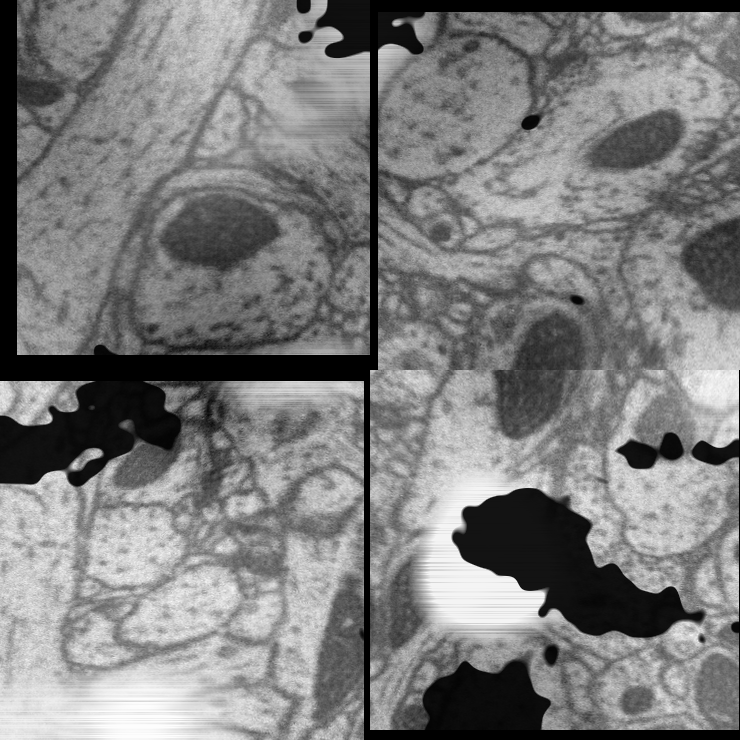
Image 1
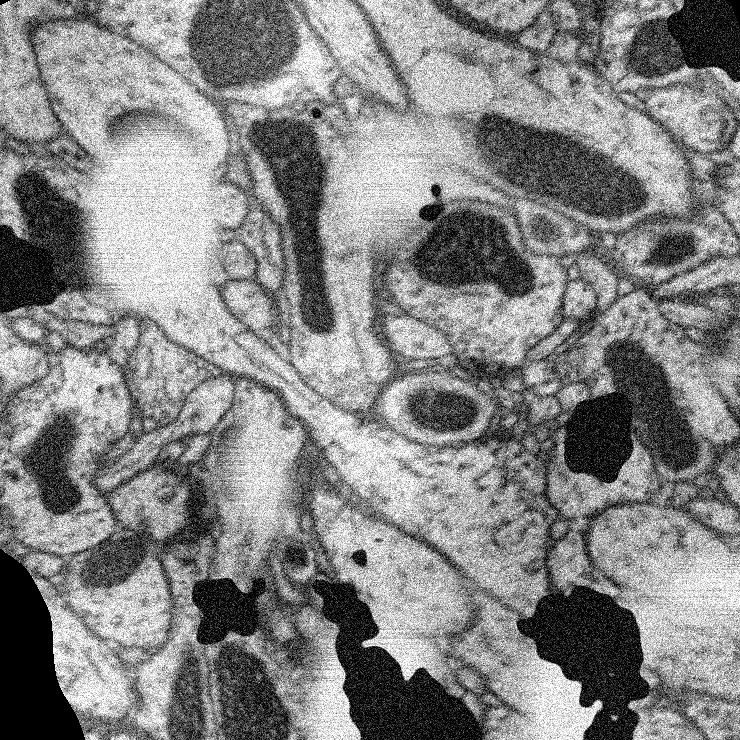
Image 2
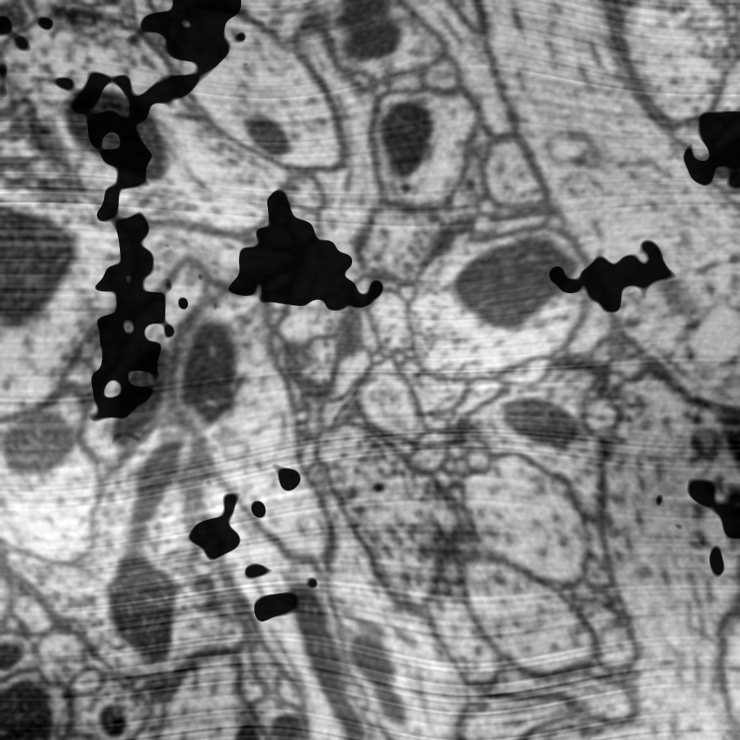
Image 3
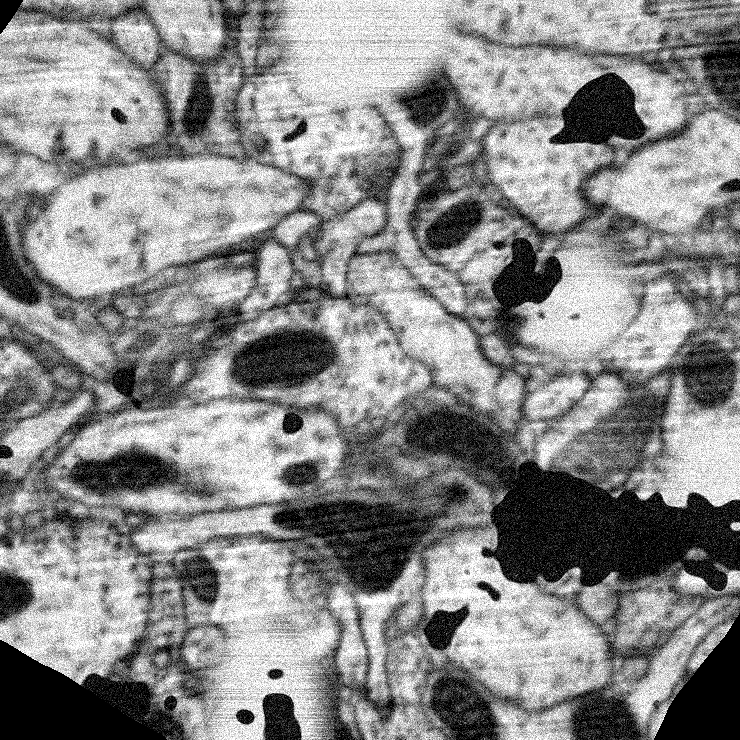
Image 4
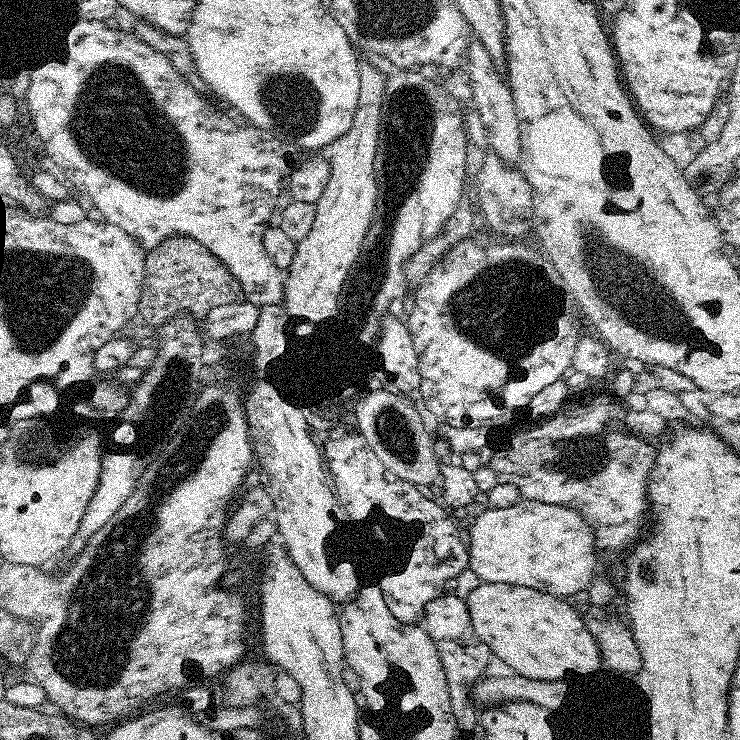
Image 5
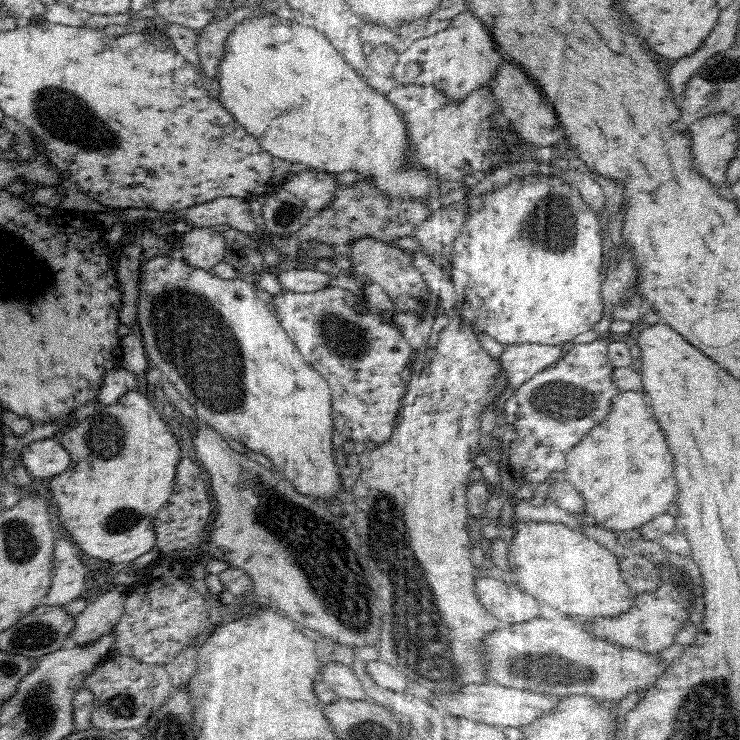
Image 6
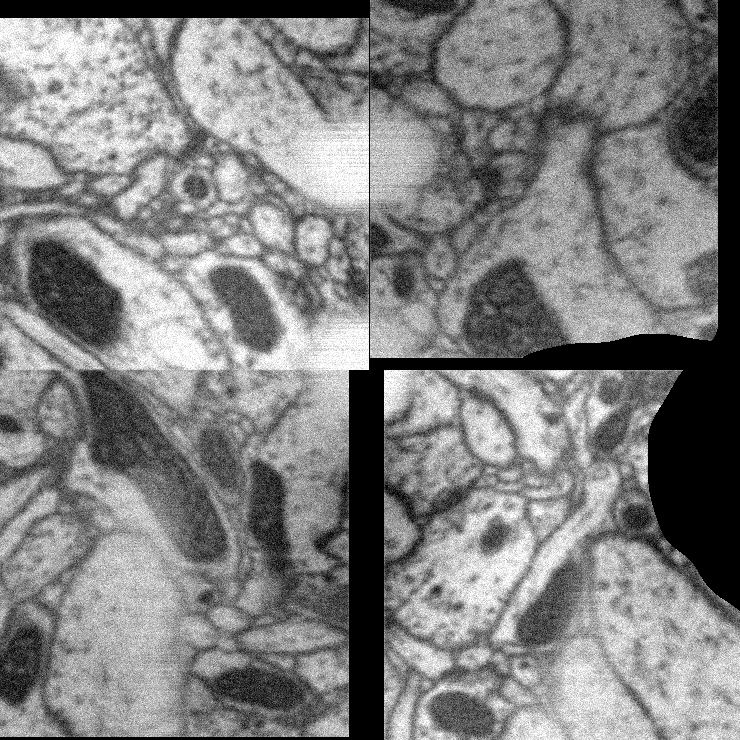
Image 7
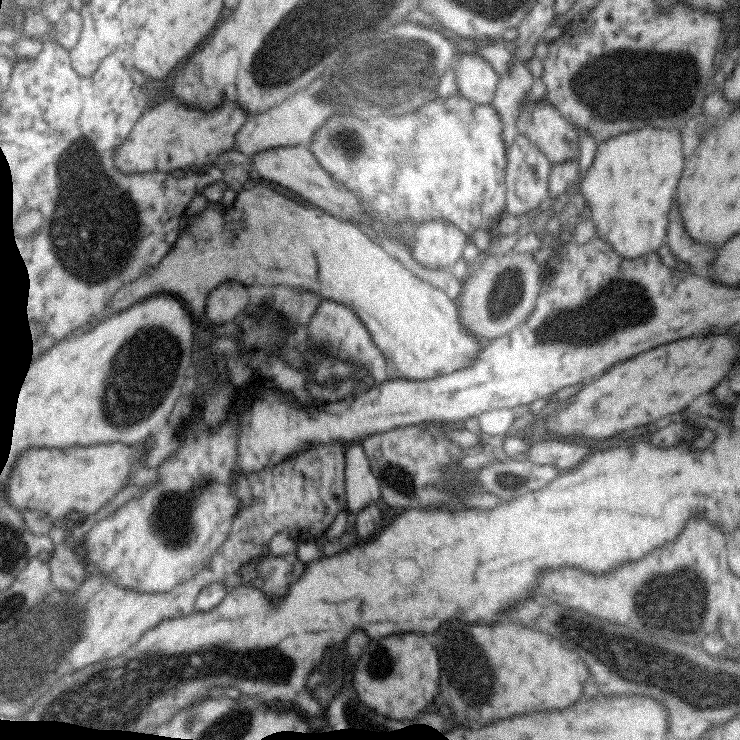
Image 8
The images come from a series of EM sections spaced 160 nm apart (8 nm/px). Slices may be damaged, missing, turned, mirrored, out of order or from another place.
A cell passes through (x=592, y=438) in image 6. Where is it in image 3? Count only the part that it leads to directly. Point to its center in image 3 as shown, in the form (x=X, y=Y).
(x=539, y=522)

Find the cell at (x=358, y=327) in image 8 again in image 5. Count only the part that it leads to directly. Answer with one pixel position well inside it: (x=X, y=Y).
(x=280, y=248)

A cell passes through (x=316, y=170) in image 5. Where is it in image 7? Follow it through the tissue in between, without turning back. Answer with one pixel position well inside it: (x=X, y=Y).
(x=230, y=173)

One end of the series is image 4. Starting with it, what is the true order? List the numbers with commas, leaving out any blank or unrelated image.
4, 7, 6, 1, 3, 5, 2, 8

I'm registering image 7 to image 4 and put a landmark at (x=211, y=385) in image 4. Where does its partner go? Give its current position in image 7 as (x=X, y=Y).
(x=169, y=258)

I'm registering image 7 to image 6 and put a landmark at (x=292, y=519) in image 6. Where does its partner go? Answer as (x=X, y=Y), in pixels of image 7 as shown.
(x=170, y=467)

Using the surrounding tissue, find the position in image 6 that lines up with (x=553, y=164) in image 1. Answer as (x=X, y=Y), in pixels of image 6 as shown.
(x=183, y=151)

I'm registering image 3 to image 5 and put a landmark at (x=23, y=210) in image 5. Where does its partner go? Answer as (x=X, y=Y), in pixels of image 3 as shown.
(x=16, y=188)

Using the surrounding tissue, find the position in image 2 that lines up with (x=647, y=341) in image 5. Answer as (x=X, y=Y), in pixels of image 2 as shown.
(x=619, y=224)

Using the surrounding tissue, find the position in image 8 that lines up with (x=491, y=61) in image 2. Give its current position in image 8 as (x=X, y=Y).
(x=218, y=41)

